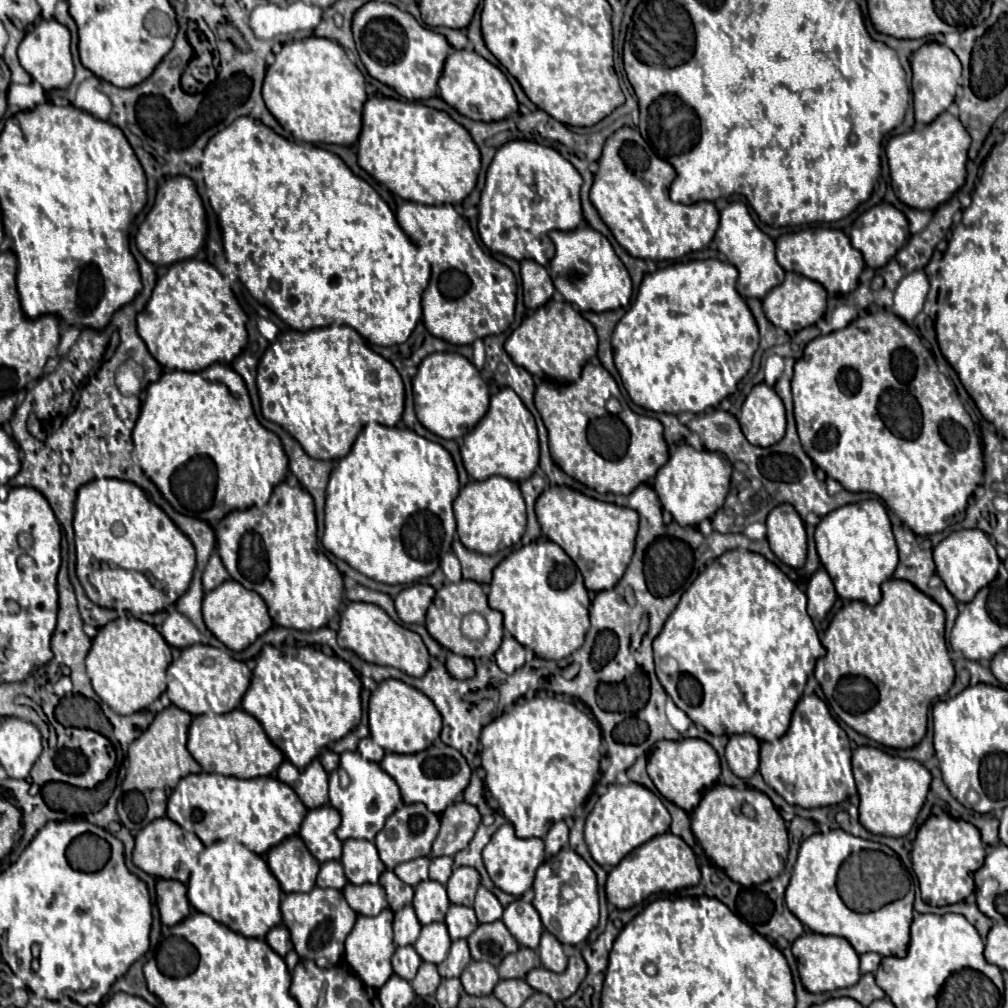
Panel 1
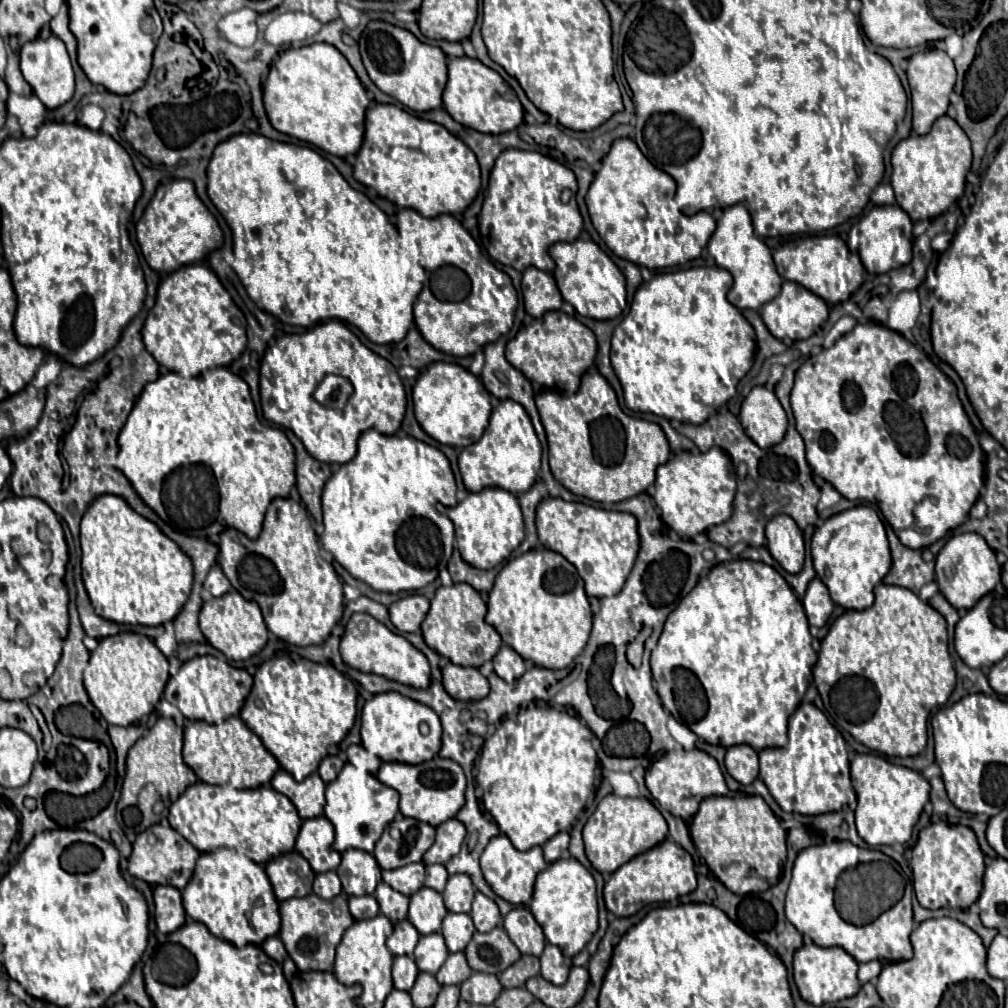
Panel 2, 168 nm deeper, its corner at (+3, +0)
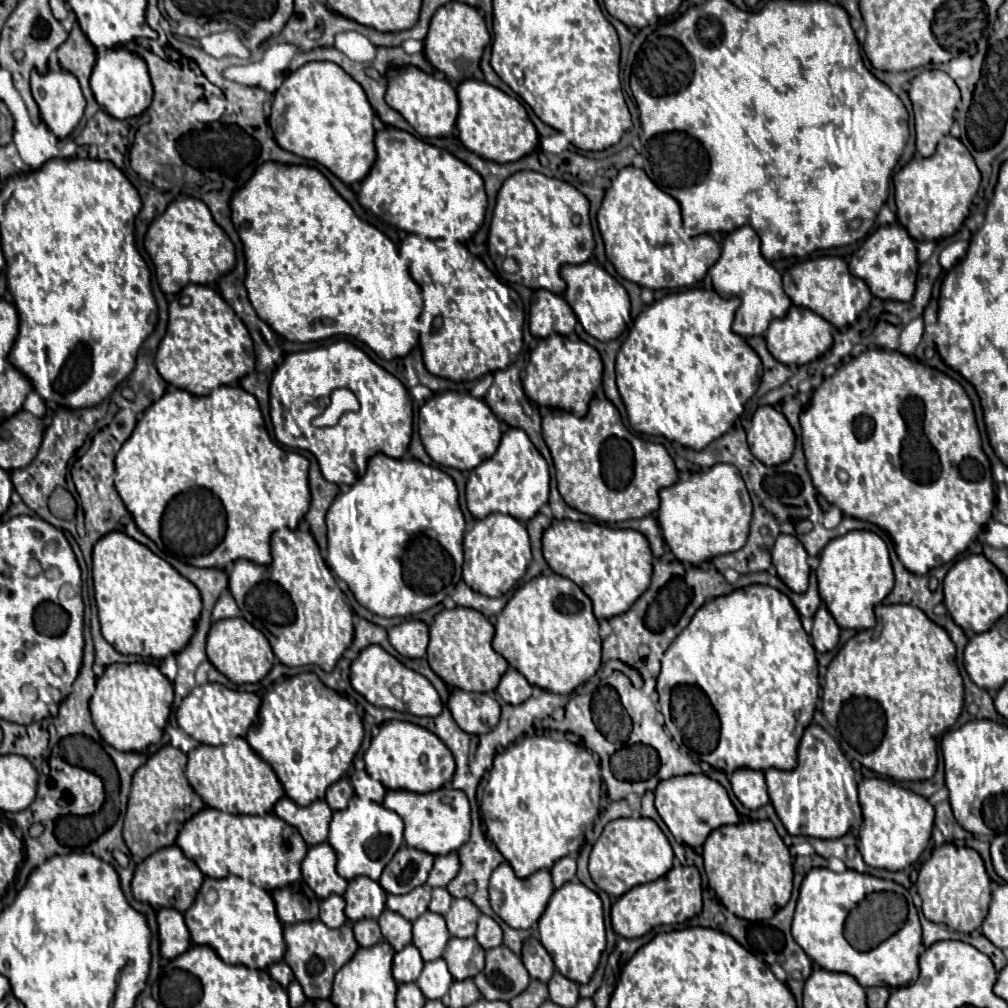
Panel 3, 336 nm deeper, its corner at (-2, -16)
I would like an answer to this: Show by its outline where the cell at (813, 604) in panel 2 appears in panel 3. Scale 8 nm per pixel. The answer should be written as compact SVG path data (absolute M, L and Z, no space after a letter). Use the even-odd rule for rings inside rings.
M822 604L822 608L818 608L818 612L814 616L814 628L812 628L810 640L818 652L830 652L838 646L840 628L824 604Z

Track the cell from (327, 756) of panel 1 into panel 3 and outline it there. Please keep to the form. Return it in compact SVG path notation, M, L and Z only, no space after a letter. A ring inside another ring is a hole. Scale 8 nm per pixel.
M346 778L334 782L328 790L326 790L326 802L328 806L336 812L336 810L344 810L348 806L348 800L352 798L354 790L350 786L350 782Z

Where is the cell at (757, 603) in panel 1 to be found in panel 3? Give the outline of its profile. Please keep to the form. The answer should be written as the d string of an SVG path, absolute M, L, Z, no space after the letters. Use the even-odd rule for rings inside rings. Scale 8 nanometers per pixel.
M752 584L746 588L738 588L728 596L714 598L706 602L692 618L692 622L680 632L680 636L670 644L670 648L664 652L662 658L662 672L658 676L658 686L656 692L660 694L660 700L670 700L672 708L672 722L676 728L682 732L684 744L700 756L702 762L708 762L712 768L722 770L722 772L734 772L740 768L750 768L750 770L768 770L768 768L778 768L778 770L792 770L796 768L796 752L798 744L802 738L804 728L810 724L812 714L816 710L816 702L820 696L820 684L818 684L818 664L816 664L816 654L814 646L810 642L810 636L804 632L800 616L794 608L794 604L788 600L786 594L778 592L776 588L764 586L764 584Z

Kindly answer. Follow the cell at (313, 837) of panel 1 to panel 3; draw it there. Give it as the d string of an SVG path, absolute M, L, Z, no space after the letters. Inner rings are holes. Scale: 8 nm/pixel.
M330 844L308 848L302 862L302 878L320 900L332 894L342 896L348 886L348 882L336 872L336 852L330 848Z

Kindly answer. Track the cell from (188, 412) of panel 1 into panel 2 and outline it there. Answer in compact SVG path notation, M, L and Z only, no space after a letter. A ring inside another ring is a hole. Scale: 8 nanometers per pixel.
M211 368L197 378L167 372L147 384L119 434L117 468L129 476L141 500L167 524L201 538L213 538L225 528L235 528L249 538L257 538L269 502L277 496L287 498L295 484L291 442L281 430L259 422L249 386L227 368Z

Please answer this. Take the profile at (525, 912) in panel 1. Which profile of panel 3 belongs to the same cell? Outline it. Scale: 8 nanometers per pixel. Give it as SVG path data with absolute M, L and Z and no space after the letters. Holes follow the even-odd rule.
M538 938L526 940L522 948L522 962L526 964L526 970L530 972L530 976L540 982L548 982L554 974L554 962Z

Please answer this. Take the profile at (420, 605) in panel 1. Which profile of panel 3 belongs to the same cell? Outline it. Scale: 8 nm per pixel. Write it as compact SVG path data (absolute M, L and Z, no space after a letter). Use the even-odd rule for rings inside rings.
M408 620L388 630L388 640L404 658L424 658L428 646L428 626L420 620Z

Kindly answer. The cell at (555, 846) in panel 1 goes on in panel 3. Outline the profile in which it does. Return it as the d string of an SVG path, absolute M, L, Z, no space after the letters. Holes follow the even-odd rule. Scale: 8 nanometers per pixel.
M564 856L562 860L558 860L554 864L550 874L552 874L552 880L554 880L554 888L560 888L562 884L576 878L576 860L572 856Z

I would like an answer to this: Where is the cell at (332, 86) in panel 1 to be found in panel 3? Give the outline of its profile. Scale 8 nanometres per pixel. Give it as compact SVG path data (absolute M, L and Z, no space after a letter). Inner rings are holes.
M308 62L288 74L274 92L270 128L280 148L322 164L344 184L354 184L370 172L374 150L374 110L356 80L350 80L338 64Z

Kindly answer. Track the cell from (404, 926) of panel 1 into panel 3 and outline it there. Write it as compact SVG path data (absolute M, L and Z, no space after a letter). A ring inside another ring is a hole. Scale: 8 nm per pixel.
M408 944L406 948L402 948L400 952L394 954L394 960L392 960L392 976L398 984L404 984L404 982L416 982L420 972L422 972L422 966L424 966L424 960L418 952L418 948L414 948L412 944Z

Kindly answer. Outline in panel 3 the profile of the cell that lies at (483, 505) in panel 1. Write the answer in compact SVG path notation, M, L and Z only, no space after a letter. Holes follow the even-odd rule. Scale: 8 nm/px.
M490 514L484 520L476 520L472 530L464 534L464 582L484 596L498 598L510 592L526 574L530 560L528 532L508 514Z

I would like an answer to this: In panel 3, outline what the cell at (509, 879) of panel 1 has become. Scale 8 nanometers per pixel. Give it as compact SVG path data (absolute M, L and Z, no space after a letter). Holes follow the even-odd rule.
M504 862L490 876L492 910L512 928L522 928L522 930L532 928L538 922L538 918L542 916L552 892L554 892L554 886L552 886L552 878L550 878L548 870L538 870L532 876L520 880L514 876L514 870L510 868L510 864Z

